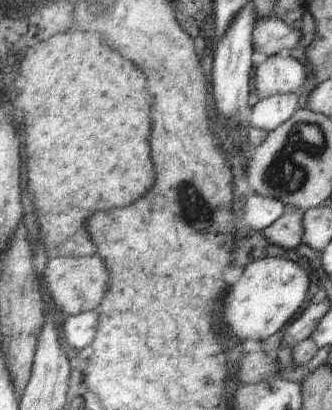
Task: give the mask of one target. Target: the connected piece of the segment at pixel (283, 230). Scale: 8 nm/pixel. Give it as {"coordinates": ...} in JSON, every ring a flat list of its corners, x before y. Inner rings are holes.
{"coordinates":[[282,213,277,218,259,232,265,241,271,245,290,250,296,248,301,243,301,214]]}

